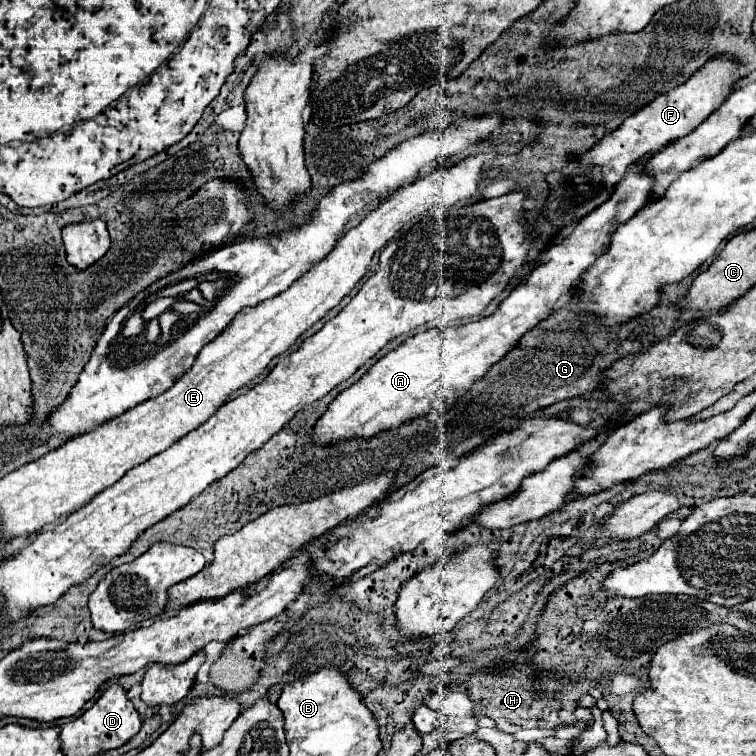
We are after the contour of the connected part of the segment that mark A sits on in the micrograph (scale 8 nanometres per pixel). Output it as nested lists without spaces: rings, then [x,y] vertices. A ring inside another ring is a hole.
[[[641,163],[629,167],[613,195],[593,213],[583,217],[559,245],[549,247],[527,277],[527,283],[519,283],[489,317],[461,327],[415,333],[397,349],[385,353],[357,383],[353,383],[351,389],[345,389],[335,397],[319,423],[315,423],[313,443],[327,445],[345,439],[371,439],[383,431],[397,429],[407,421],[425,417],[443,405],[455,405],[475,381],[485,377],[497,359],[503,359],[519,343],[529,329],[549,317],[553,303],[569,293],[583,271],[587,271],[587,267],[607,251],[609,239],[617,227],[649,203],[651,183],[653,179],[643,173]]]

